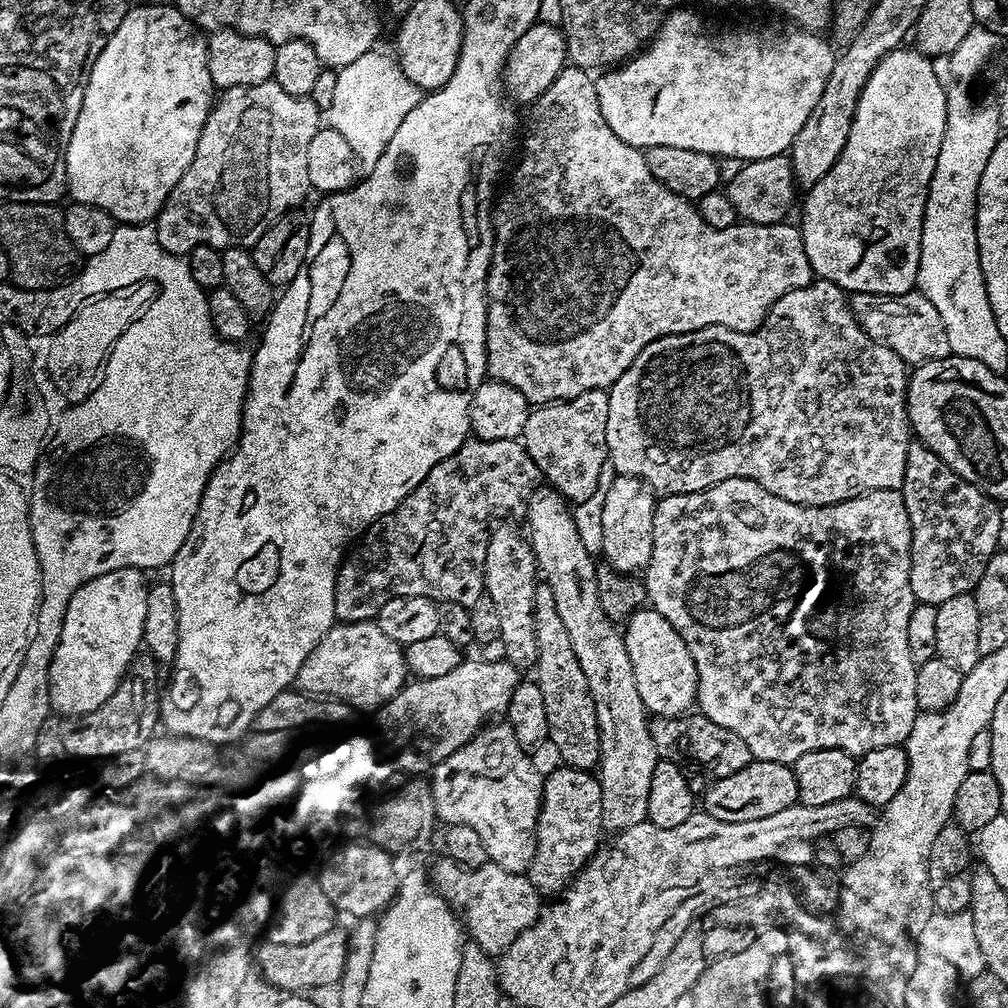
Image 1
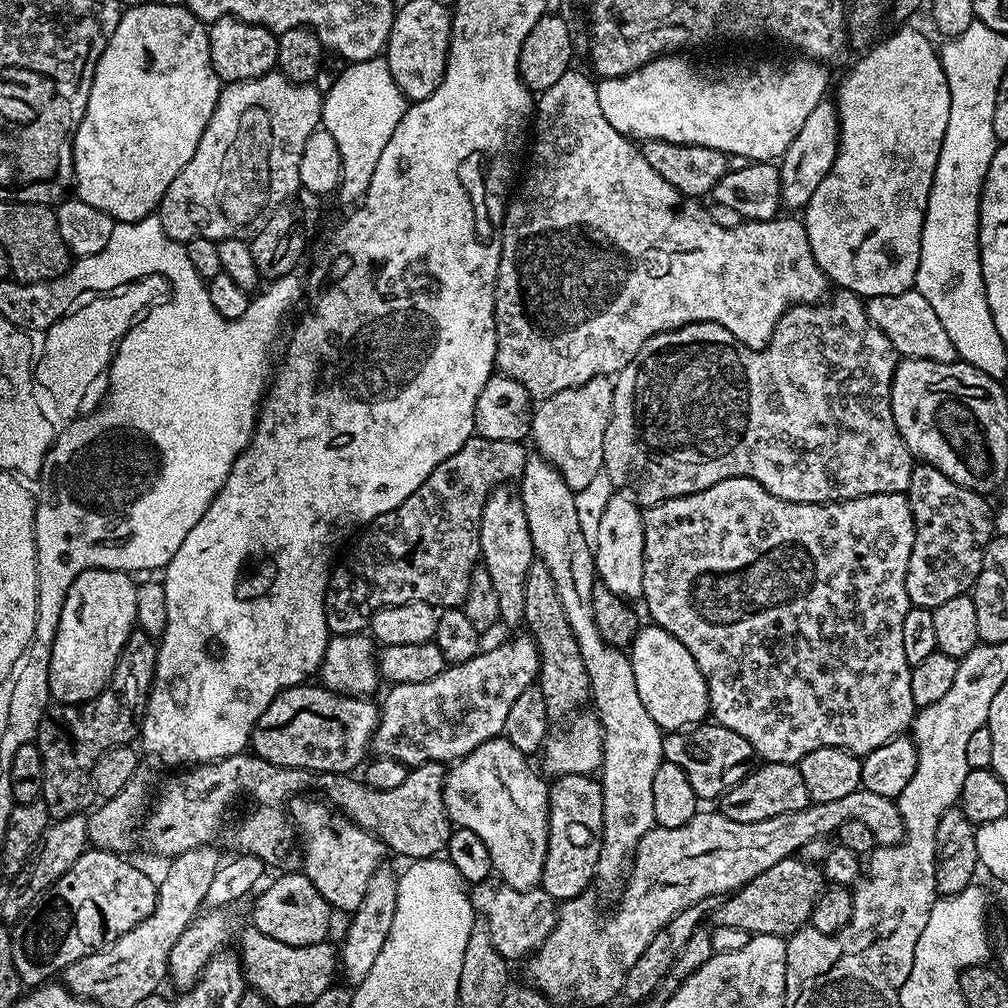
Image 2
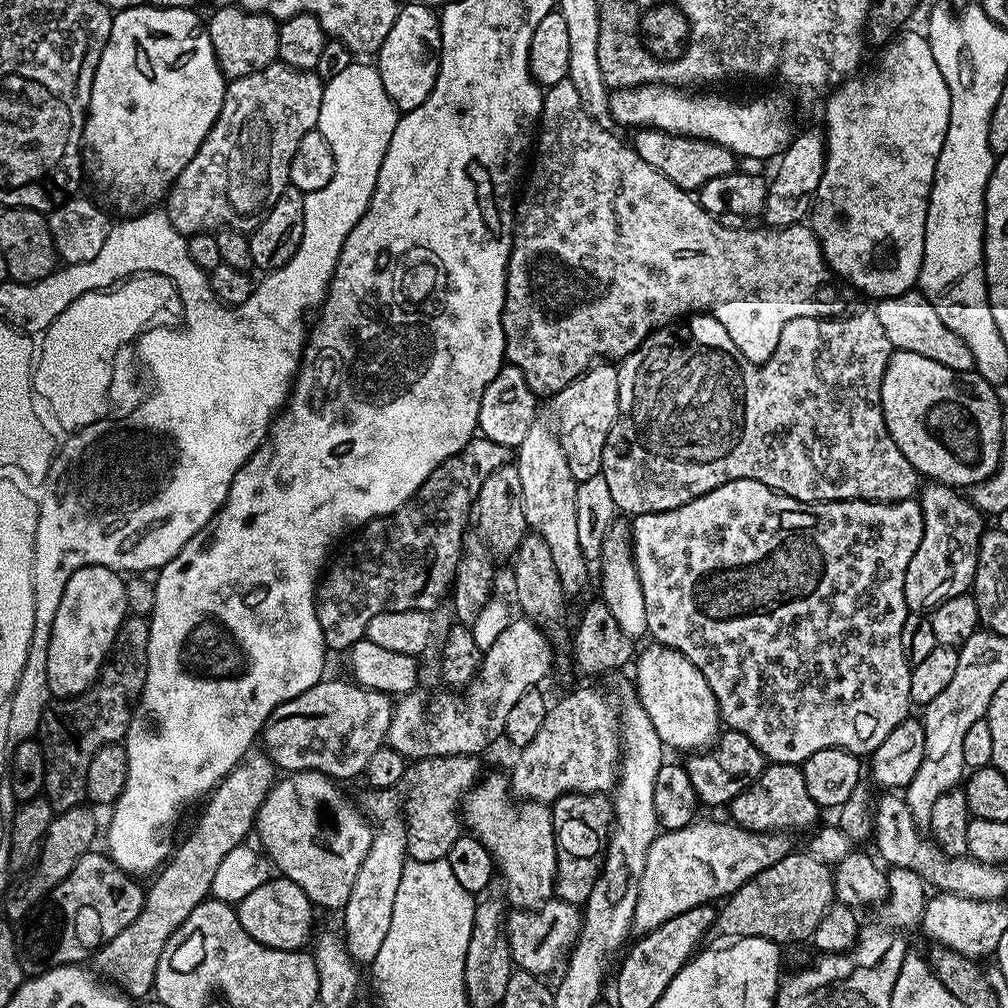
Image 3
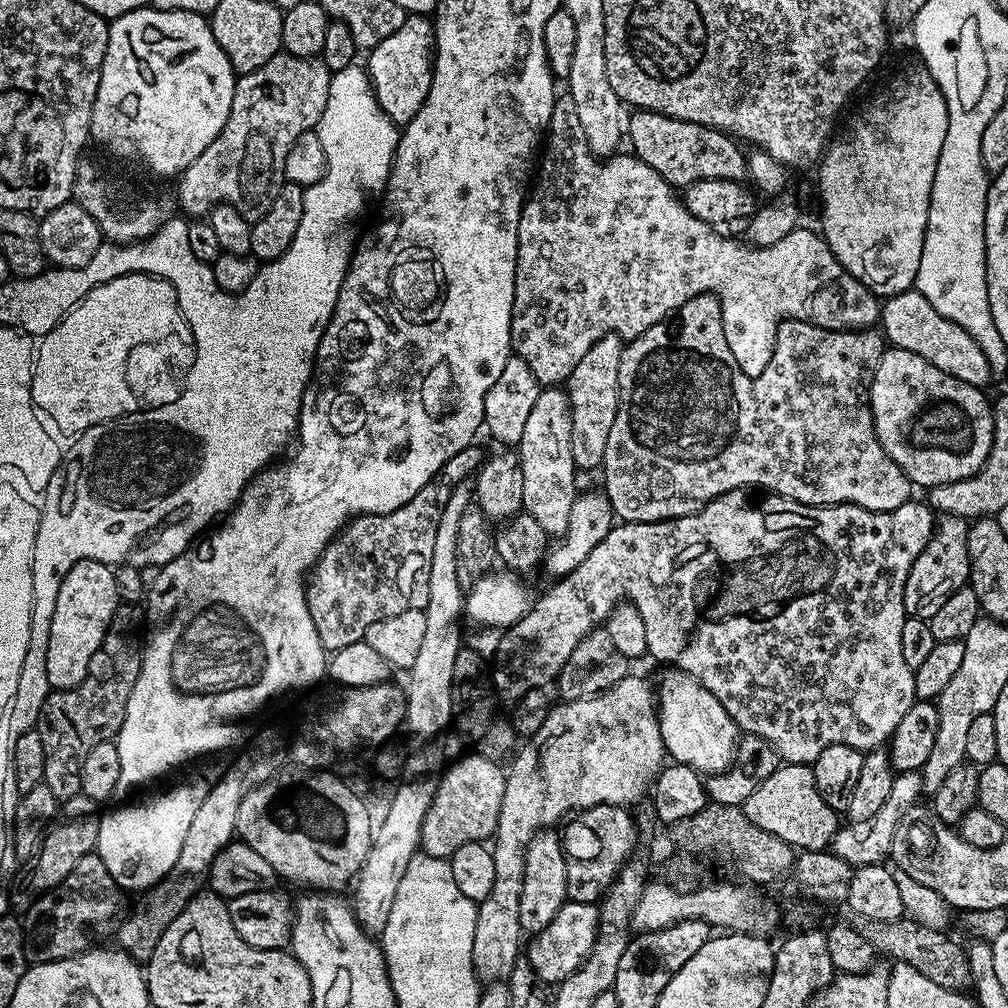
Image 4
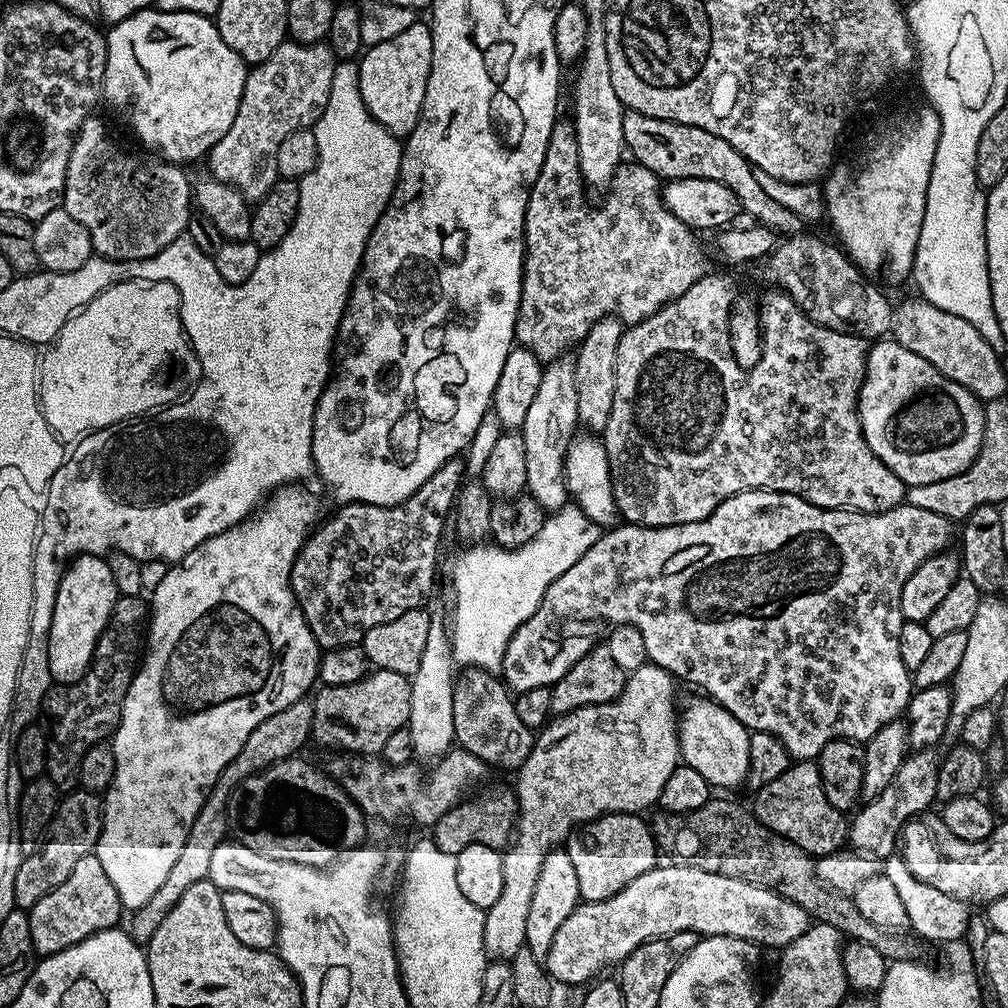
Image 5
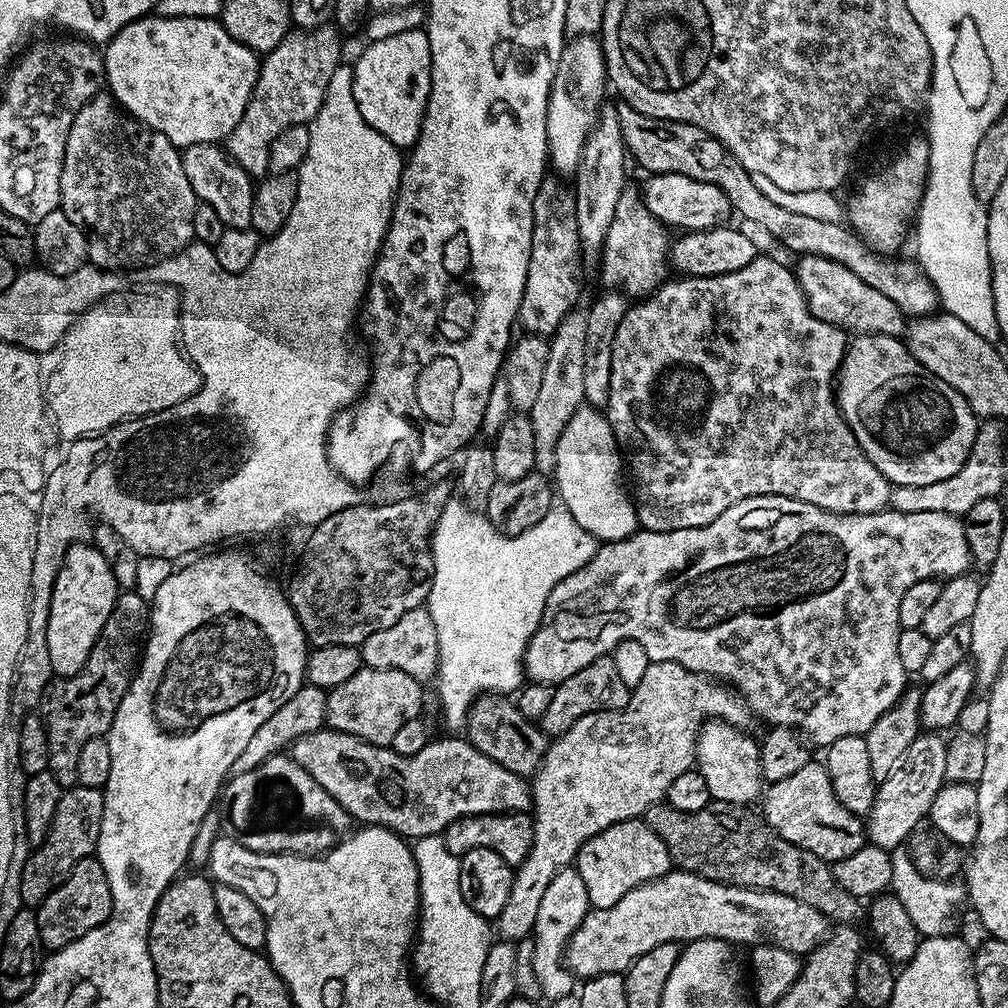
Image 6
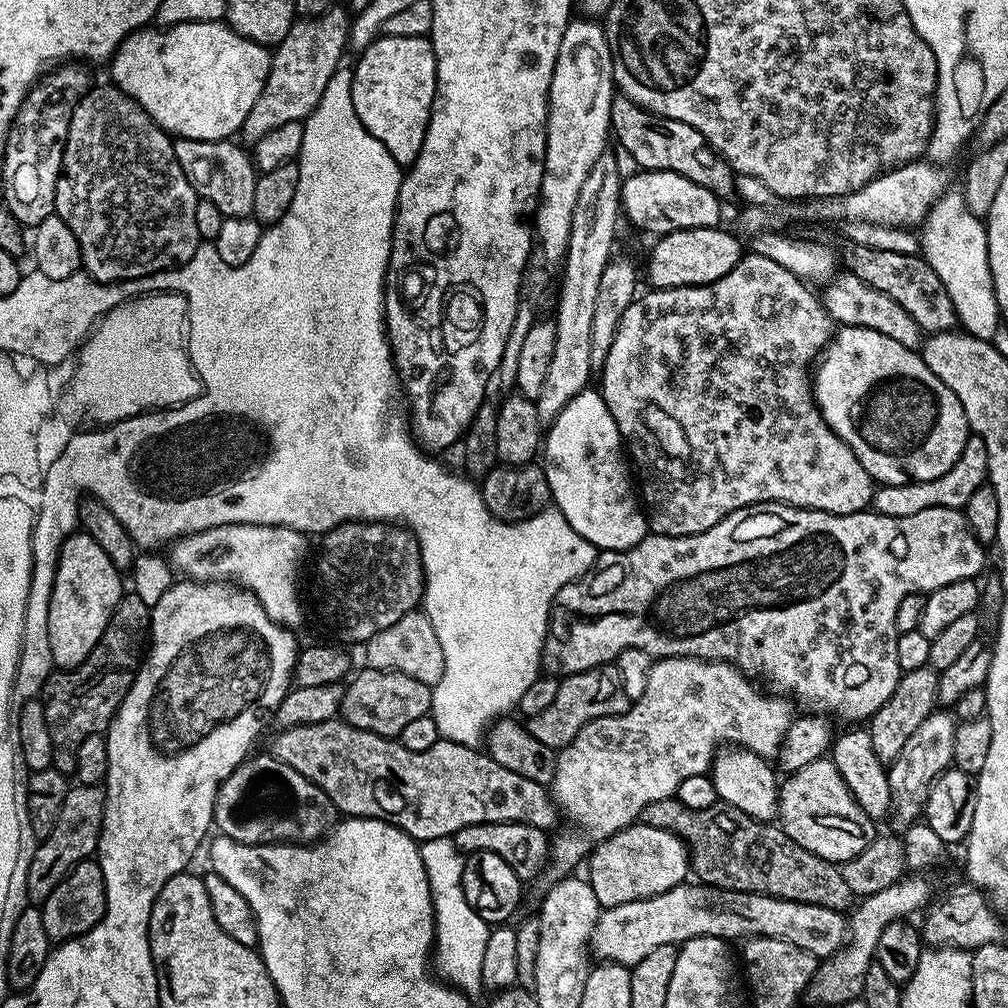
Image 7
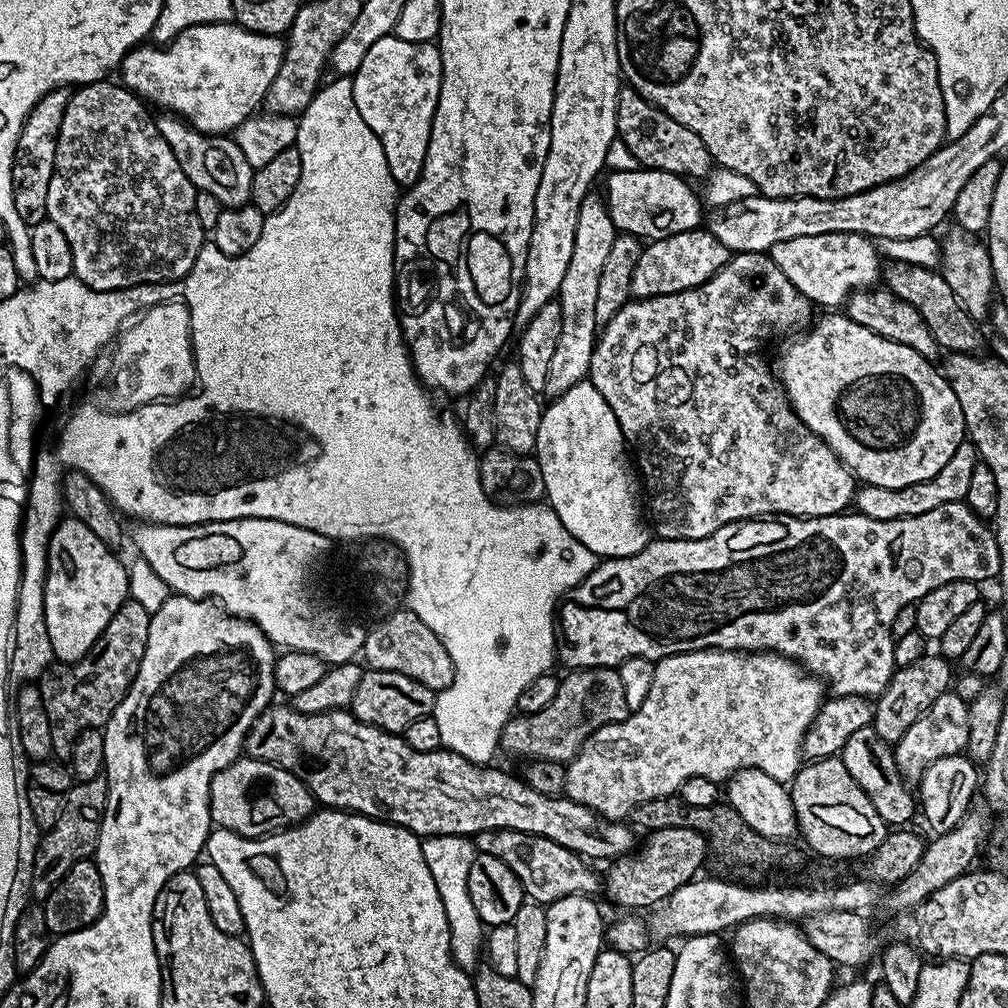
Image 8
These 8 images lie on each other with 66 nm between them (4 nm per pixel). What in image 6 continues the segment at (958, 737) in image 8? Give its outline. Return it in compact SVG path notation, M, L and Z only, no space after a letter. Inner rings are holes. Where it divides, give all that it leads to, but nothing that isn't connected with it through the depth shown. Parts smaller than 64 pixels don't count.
M925 731L923 734L916 736L914 742L906 749L906 754L902 754L902 762L894 766L892 773L879 781L874 806L869 810L866 817L866 836L873 845L880 848L891 850L903 845L908 839L907 836L919 826L920 823L929 819L934 798L938 790L943 788L946 783L946 740L943 735Z

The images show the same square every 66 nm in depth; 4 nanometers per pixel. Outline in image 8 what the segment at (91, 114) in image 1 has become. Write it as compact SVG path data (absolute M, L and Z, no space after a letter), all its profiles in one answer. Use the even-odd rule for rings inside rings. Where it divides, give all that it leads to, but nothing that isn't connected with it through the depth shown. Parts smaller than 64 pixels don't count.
M225 22L190 26L176 36L171 44L144 47L148 46L137 46L124 55L118 69L119 75L124 75L124 87L135 92L149 105L157 104L165 113L187 120L199 132L219 136L239 128L243 120L247 120L263 105L270 82L274 82L284 61L286 44L280 36L263 36L241 28L235 22Z

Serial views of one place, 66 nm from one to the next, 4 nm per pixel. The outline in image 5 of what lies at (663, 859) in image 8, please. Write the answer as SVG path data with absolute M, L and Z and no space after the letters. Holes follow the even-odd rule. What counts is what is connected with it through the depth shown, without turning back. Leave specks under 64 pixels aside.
M611 812L583 825L568 837L566 850L570 854L570 862L574 862L581 901L608 900L634 882L634 878L657 867L656 839L652 837L649 821L644 818L634 812Z

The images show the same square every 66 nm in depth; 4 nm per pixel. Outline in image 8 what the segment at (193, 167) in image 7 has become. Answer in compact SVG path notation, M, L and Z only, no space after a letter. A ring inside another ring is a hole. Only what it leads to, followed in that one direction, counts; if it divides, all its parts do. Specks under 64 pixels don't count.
M160 114L155 117L162 138L174 150L174 158L178 158L178 166L190 178L197 192L214 194L224 208L240 208L252 198L252 174L250 162L246 162L246 154L242 154L235 139L227 135L207 136L192 127L187 120L171 114Z

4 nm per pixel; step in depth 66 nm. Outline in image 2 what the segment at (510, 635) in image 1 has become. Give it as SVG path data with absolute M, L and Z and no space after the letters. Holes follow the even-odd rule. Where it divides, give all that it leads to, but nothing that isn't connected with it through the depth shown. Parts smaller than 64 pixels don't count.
M501 486L486 498L486 506L480 519L480 560L490 574L494 594L498 594L500 624L524 623L524 599L522 590L526 586L526 574L534 563L530 526L526 522L526 510L522 506L519 491L512 486Z

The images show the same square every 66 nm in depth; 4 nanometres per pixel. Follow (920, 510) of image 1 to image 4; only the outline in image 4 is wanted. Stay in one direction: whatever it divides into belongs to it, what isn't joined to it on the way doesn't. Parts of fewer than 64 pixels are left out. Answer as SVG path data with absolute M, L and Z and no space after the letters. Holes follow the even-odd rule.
M941 515L935 521L930 542L914 558L914 566L910 566L910 574L906 578L904 587L904 610L907 615L917 616L923 620L929 620L942 606L950 594L954 594L960 588L969 583L970 554L968 553L968 529L969 521L960 516Z

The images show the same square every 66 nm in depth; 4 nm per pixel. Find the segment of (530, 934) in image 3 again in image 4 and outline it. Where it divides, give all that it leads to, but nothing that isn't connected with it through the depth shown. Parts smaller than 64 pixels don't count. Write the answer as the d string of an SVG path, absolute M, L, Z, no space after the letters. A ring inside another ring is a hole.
M568 900L554 914L554 920L546 930L535 933L526 944L526 963L542 978L542 982L558 986L570 974L574 974L582 966L582 962L590 954L596 941L596 933L600 927L600 913L596 904L583 904Z

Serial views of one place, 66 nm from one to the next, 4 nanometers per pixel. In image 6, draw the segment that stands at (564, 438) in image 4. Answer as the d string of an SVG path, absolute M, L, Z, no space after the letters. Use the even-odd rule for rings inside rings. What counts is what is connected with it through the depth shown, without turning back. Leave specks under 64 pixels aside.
M573 310L569 312L568 317L560 323L548 345L542 387L540 387L538 398L534 401L530 413L534 426L535 471L541 474L551 473L556 457L558 438L562 438L562 430L566 430L566 422L570 422L572 415L585 403L582 372L586 370L587 322L587 311Z

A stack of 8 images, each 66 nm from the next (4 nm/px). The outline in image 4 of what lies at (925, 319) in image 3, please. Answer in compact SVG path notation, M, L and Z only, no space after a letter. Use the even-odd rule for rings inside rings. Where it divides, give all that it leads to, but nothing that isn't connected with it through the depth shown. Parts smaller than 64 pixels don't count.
M909 290L889 296L883 301L880 309L880 324L887 343L894 348L910 350L910 354L918 354L918 358L926 358L938 370L958 378L962 382L972 384L975 388L984 388L987 381L993 379L990 363L982 352L982 347L962 328L948 318L942 318L921 292Z

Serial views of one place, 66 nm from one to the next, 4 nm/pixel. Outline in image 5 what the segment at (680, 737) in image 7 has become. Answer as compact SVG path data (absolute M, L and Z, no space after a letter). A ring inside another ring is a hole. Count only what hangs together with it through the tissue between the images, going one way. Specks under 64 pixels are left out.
M646 663L638 670L627 673L624 681L624 689L618 700L611 700L598 706L586 706L573 712L565 712L549 719L544 725L542 731L536 736L534 746L530 750L530 758L515 773L516 784L514 791L516 794L516 807L518 815L516 818L516 831L503 853L504 861L502 862L502 894L494 901L494 906L490 906L484 913L484 925L482 926L482 938L484 939L484 949L488 952L489 957L496 962L511 962L514 954L518 954L520 948L525 947L524 939L526 938L526 917L530 911L530 898L534 896L534 886L540 877L542 862L546 854L553 851L557 846L563 845L568 837L573 835L581 826L589 824L592 820L597 820L600 816L605 816L611 812L634 812L643 813L643 808L648 808L651 804L655 805L662 794L662 786L666 786L670 774L681 763L680 754L680 734L678 731L678 704L676 708L676 687L677 681L671 676L665 668L660 668L654 663Z

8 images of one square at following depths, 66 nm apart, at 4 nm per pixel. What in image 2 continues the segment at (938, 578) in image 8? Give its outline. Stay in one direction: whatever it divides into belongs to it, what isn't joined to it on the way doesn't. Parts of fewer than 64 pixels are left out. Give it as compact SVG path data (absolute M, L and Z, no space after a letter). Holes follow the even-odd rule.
M745 476L726 478L701 492L651 505L644 512L644 595L642 604L648 607L648 612L652 615L649 616L651 623L659 624L667 632L674 634L674 638L678 638L678 642L682 642L682 646L686 646L686 650L690 650L690 654L694 654L694 662L698 662L698 670L702 670L704 681L708 687L708 707L711 719L717 724L734 730L734 734L742 734L742 738L746 738L746 742L750 742L753 753L761 761L769 764L799 765L801 758L819 748L844 748L848 752L867 754L873 752L878 746L882 746L886 741L892 740L895 736L907 733L918 711L914 698L910 694L912 670L906 662L906 654L902 651L902 621L906 619L910 607L906 594L906 570L910 566L910 550L914 546L915 533L916 527L910 510L910 502L903 492L870 494L853 500L838 500L835 504L795 504L789 500L780 500L764 489L761 484ZM523 635L524 636L516 636L513 640L505 639L497 648L482 650L474 658L470 658L462 664L444 667L442 674L438 674L438 678L430 678L430 682L410 682L409 684L391 685L391 687L387 689L389 692L384 696L384 705L381 703L378 708L380 721L376 727L376 733L372 735L371 751L375 753L376 756L394 758L394 762L402 762L403 764L407 764L409 769L414 769L420 764L455 762L459 760L460 757L473 752L478 746L482 746L482 742L497 739L504 731L504 727L506 726L506 714L510 714L510 706L514 706L514 701L518 699L518 694L522 694L522 690L526 690L531 684L537 683L538 680L540 655L538 654L536 644L533 642L531 635Z

